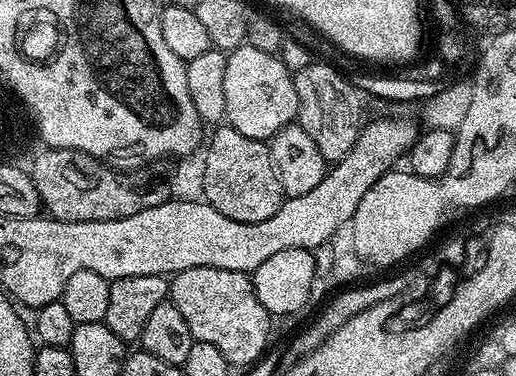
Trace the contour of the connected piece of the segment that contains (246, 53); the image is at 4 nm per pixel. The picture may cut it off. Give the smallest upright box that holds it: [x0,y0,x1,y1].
[225,44,297,141]

